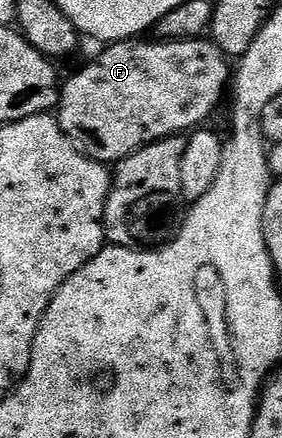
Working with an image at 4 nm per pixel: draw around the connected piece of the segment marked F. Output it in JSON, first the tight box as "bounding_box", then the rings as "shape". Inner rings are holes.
{"bounding_box":[55,39,231,163],"shape":[[[134,39],[132,41],[114,41],[106,44],[105,49],[98,55],[94,61],[89,61],[69,82],[62,84],[59,89],[59,104],[55,110],[55,116],[61,122],[61,130],[64,131],[74,145],[90,157],[92,161],[102,163],[116,163],[129,157],[135,151],[139,151],[145,145],[151,145],[155,141],[161,141],[164,137],[175,137],[188,134],[198,127],[204,126],[205,121],[217,109],[217,104],[221,101],[221,96],[226,96],[227,90],[231,85],[231,65],[220,47],[214,45],[212,40],[198,39],[196,41],[166,41],[156,39],[157,41],[145,41],[149,39]]]}

